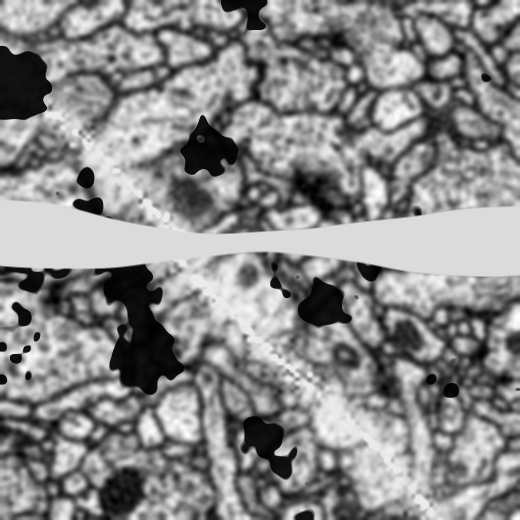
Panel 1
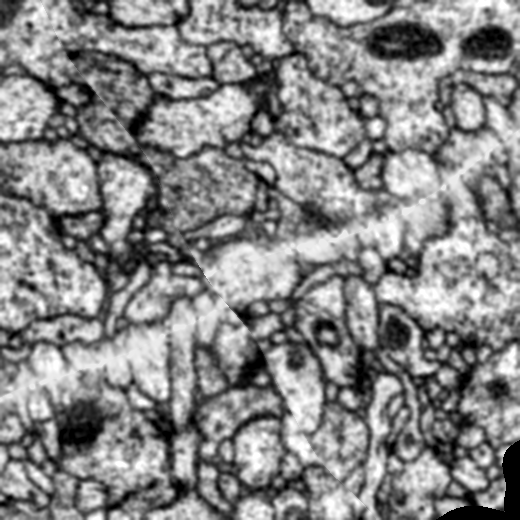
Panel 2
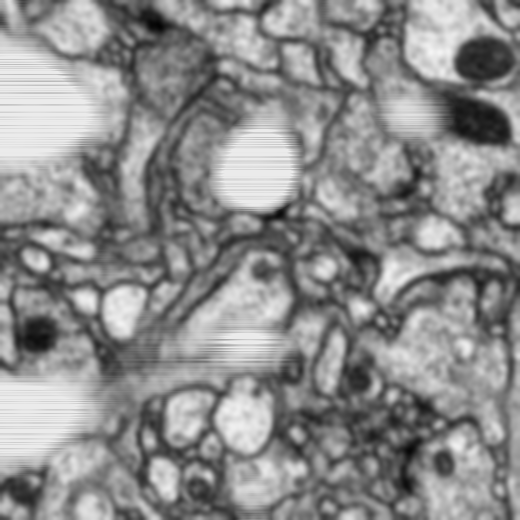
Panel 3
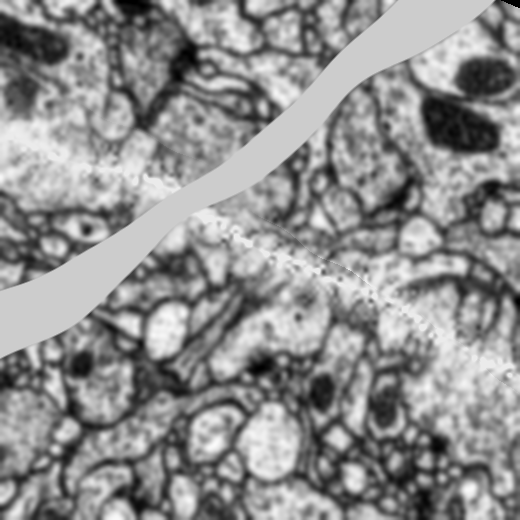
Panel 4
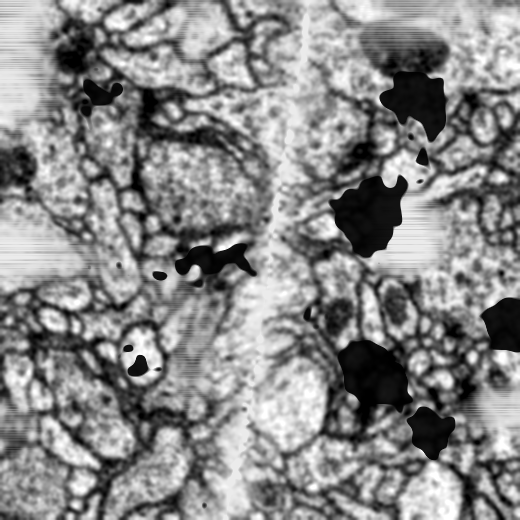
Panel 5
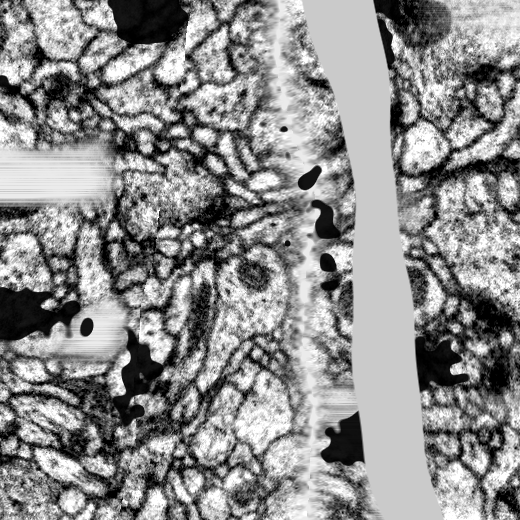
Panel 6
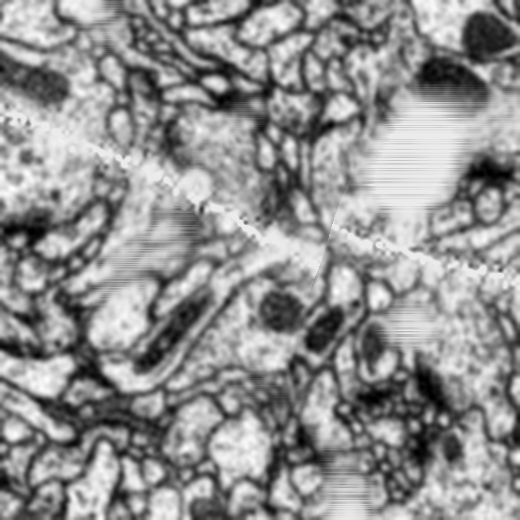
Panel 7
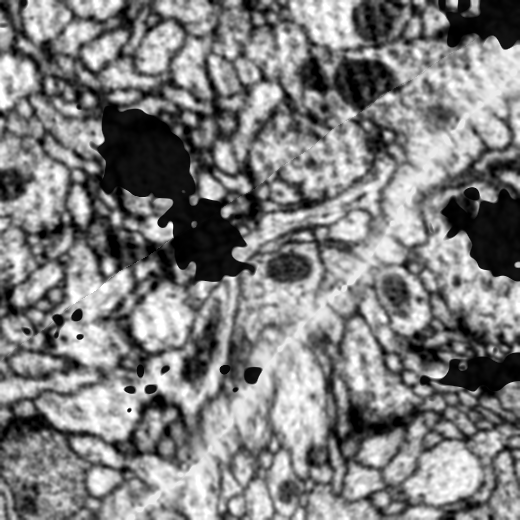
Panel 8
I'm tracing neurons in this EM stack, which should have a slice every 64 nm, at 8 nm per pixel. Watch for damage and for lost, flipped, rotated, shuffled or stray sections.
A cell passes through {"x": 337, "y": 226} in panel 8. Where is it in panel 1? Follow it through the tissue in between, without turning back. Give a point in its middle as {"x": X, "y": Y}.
{"x": 295, "y": 222}

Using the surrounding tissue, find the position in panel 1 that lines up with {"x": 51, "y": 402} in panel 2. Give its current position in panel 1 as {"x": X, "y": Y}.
{"x": 88, "y": 479}

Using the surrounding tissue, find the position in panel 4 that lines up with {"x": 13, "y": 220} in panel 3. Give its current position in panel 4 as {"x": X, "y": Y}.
{"x": 36, "y": 209}

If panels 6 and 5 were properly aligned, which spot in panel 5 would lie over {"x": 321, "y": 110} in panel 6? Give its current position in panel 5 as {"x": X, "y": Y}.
{"x": 339, "y": 125}

